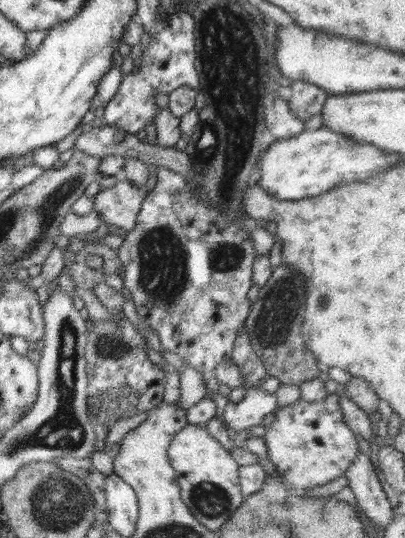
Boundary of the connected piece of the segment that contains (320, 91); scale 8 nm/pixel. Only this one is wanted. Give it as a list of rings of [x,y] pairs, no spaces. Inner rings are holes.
[[[294,80],[290,87],[293,91],[290,101],[288,101],[289,107],[303,121],[320,113],[330,95],[325,92],[325,89],[308,81]]]

